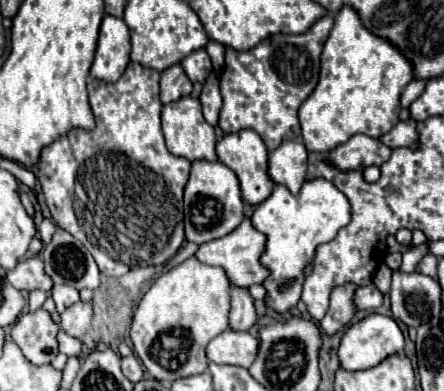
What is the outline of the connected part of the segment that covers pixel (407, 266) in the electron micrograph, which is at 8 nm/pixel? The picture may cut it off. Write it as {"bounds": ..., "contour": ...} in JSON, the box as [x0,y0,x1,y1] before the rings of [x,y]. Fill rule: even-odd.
{"bounds":[398,245,428,273],"contour":[[[418,245],[418,247],[410,249],[410,251],[406,251],[406,253],[402,255],[402,265],[400,265],[398,271],[402,271],[402,273],[412,273],[412,271],[416,269],[418,261],[420,261],[426,253],[428,253],[426,245]]]}

